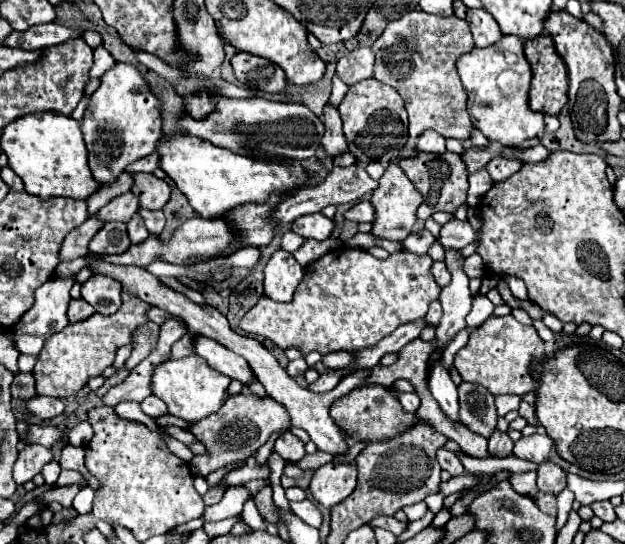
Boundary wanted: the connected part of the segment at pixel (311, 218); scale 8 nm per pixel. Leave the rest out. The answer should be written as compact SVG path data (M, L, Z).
M308 214L308 216L300 216L292 230L304 238L314 238L314 240L328 240L332 236L334 230L334 220L326 218L324 214Z

